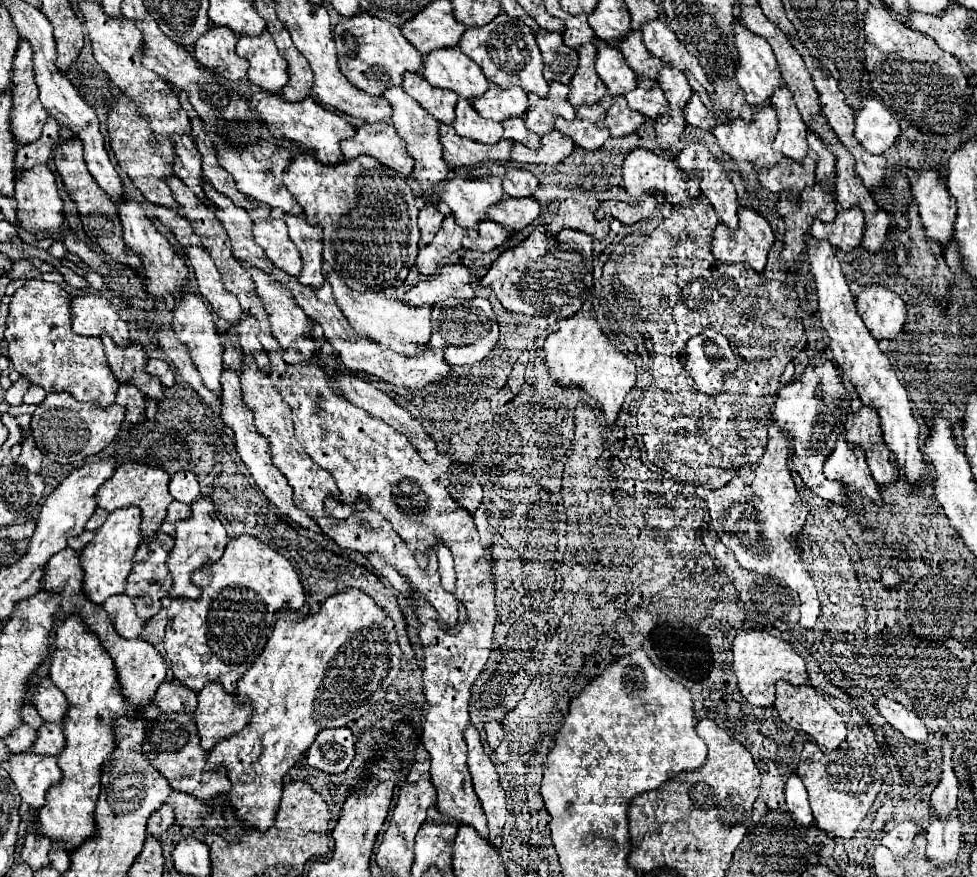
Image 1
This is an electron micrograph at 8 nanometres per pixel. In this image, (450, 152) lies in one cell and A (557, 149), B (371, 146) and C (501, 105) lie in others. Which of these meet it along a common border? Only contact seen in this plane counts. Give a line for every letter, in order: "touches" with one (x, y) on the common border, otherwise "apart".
A: touches (510, 150)
B: apart
C: apart

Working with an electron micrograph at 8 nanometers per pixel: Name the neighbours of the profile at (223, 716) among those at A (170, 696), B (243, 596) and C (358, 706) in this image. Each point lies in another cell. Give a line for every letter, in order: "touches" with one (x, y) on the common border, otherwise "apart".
A: touches (196, 703)
B: touches (220, 685)
C: touches (238, 730)

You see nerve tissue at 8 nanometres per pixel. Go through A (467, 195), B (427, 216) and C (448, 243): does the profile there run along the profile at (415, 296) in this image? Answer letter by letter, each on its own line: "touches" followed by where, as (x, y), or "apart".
A: apart
B: apart
C: touches (436, 274)

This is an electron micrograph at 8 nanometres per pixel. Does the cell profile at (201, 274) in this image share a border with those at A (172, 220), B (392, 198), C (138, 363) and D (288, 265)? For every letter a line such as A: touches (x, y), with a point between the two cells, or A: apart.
A: touches (193, 244)
B: apart
C: apart
D: apart

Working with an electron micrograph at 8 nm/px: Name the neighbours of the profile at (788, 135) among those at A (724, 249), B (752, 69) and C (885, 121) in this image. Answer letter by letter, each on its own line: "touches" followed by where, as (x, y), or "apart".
A: apart
B: touches (774, 92)
C: apart

